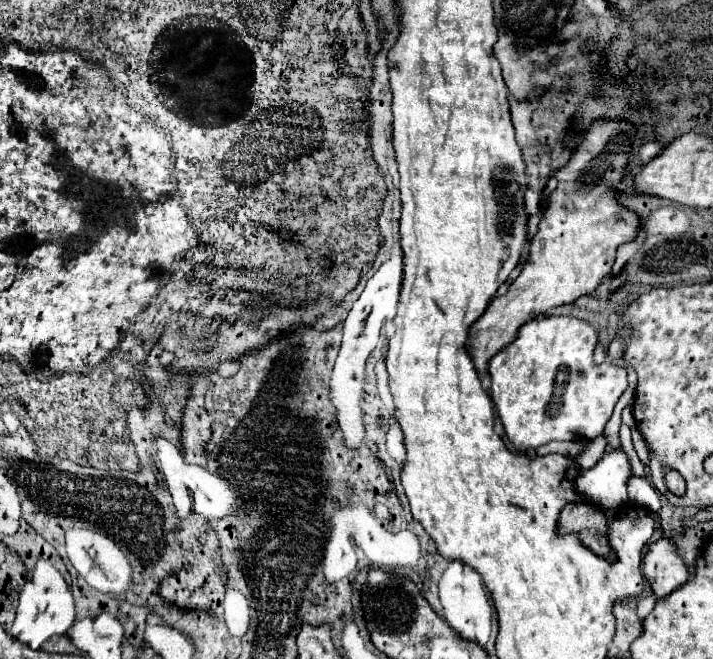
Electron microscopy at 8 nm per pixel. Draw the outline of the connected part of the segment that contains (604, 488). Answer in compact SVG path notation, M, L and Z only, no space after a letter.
M613 448L599 460L599 464L579 472L575 480L577 494L599 508L619 508L629 502L627 482L631 476L627 452L623 448Z

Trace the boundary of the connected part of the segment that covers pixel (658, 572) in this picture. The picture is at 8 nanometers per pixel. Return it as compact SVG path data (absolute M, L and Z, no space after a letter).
M669 538L653 542L643 560L643 574L653 592L663 598L687 582L687 564Z

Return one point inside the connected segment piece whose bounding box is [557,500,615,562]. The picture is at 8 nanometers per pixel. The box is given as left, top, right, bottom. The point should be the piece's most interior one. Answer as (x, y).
(584, 520)

